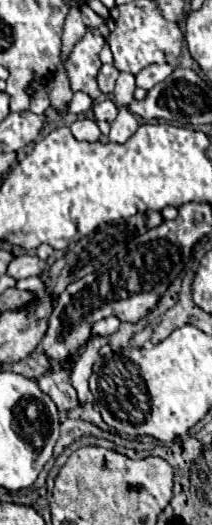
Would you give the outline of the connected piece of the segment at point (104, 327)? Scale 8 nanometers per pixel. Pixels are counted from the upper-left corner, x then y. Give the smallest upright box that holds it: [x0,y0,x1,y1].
[91,316,119,336]

